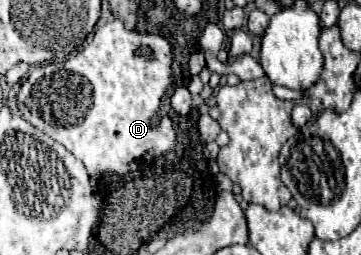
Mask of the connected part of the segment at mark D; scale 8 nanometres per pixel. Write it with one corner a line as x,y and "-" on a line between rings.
113,19
93,33
93,39
75,55
61,63
35,67
17,95
17,107
25,121
65,145
77,159
83,161
91,177
115,173
117,177
137,171
143,163
159,157
175,147
173,121
159,117
161,97
171,85
171,47
161,35
127,31
121,21

